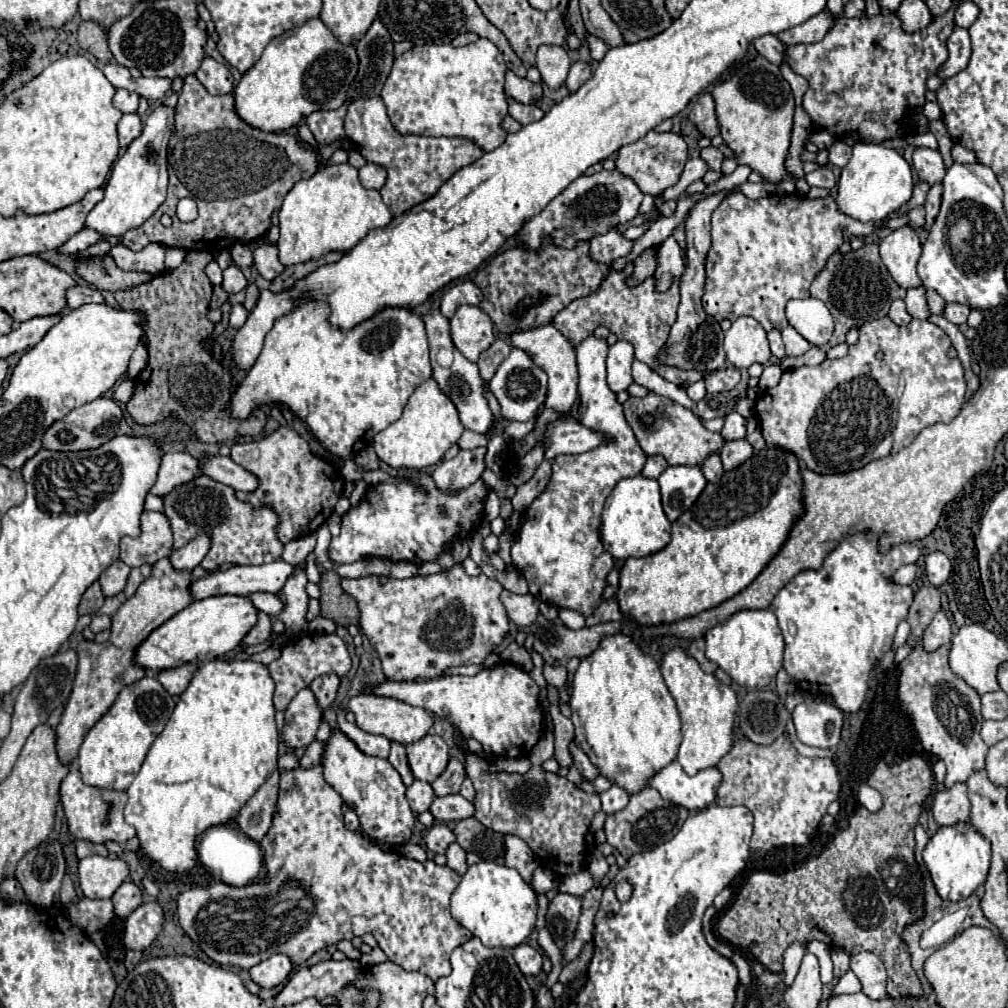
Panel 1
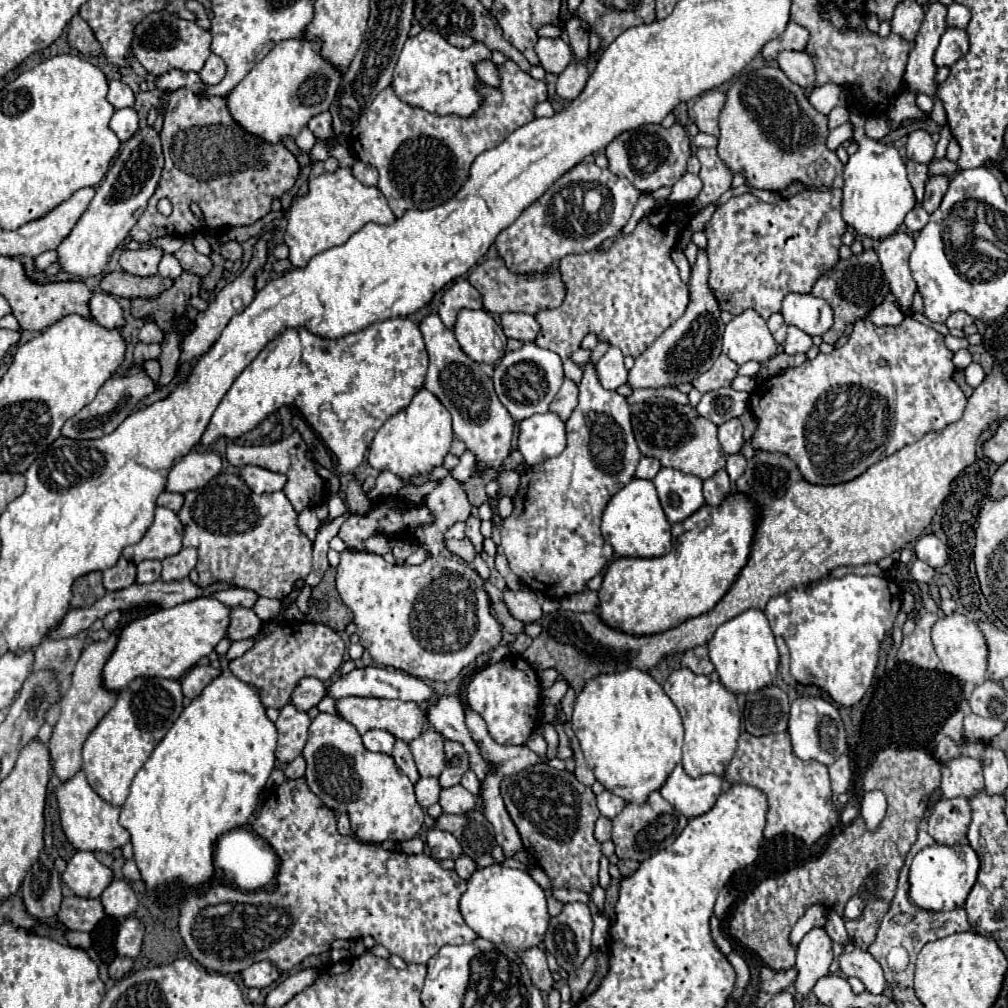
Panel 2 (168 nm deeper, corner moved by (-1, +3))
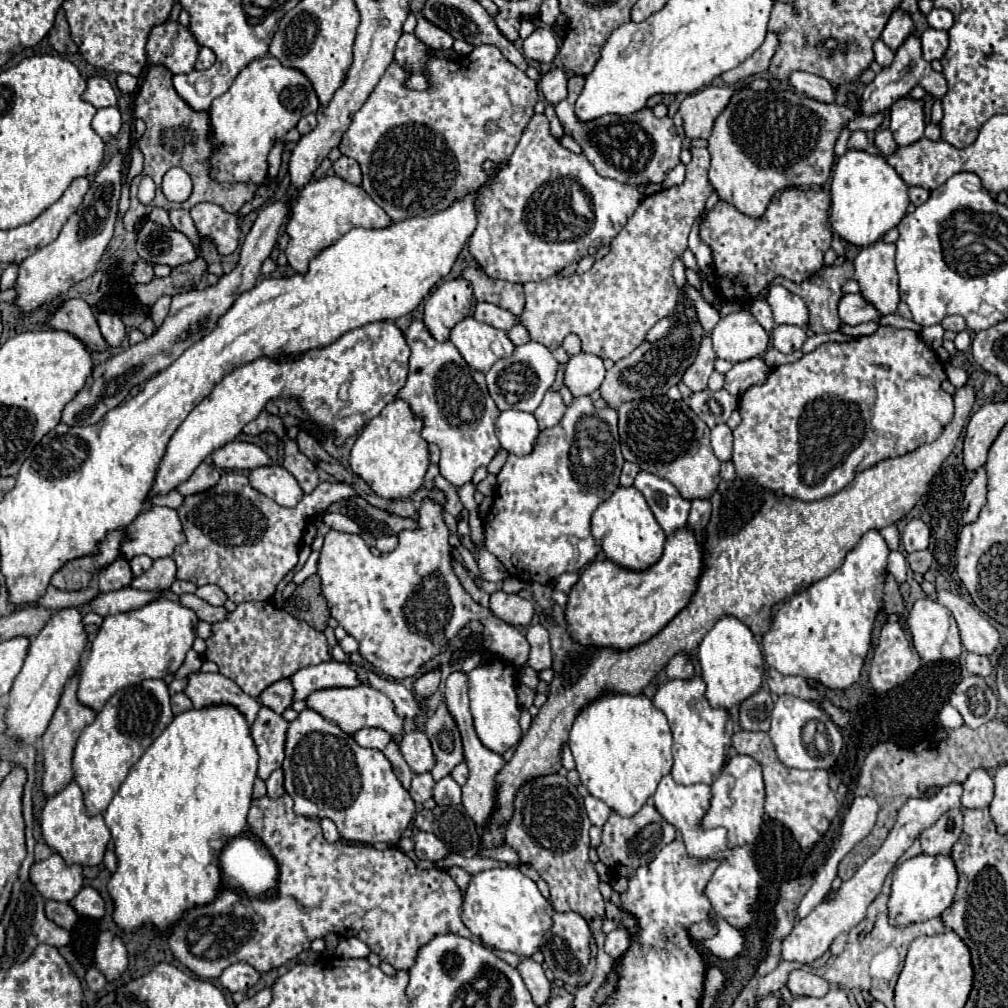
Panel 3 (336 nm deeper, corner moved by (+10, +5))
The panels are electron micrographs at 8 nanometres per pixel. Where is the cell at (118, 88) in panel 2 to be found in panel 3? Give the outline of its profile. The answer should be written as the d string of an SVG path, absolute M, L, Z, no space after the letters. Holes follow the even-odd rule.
M93 76L87 80L87 90L83 94L87 102L91 102L95 108L105 108L105 106L117 106L117 96L107 78Z

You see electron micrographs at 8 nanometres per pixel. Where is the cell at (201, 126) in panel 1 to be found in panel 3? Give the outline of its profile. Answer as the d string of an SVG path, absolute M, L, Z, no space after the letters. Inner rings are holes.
M153 66L147 70L145 74L145 80L135 96L135 116L141 118L145 124L147 124L147 130L145 134L141 136L141 140L137 142L143 156L145 156L145 168L143 168L143 174L151 176L155 186L157 186L157 196L155 200L149 204L149 206L143 206L139 200L137 200L137 184L141 180L141 176L133 178L133 186L131 186L131 208L129 212L125 214L123 218L123 224L125 224L125 230L133 232L137 228L137 224L141 220L145 220L145 216L151 214L153 208L165 208L167 212L169 210L175 210L175 208L183 208L183 210L189 210L193 208L195 204L199 202L213 202L213 204L219 204L225 212L239 212L241 206L245 202L251 202L259 184L253 184L253 182L233 182L233 184L225 184L225 182L217 182L211 178L209 174L209 158L211 154L215 152L215 146L213 142L209 140L211 136L211 122L209 122L209 114L207 112L195 112L173 88L173 82L171 82L171 72L165 68L165 66ZM173 166L179 166L183 168L191 180L193 180L193 194L189 196L189 200L181 202L181 204L173 204L169 202L163 192L161 192L161 178L163 174L173 168Z

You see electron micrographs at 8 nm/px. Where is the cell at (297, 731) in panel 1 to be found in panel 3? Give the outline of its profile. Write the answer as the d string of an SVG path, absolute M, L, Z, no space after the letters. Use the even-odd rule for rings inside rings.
M261 706L257 720L253 722L253 740L259 750L259 778L267 780L269 774L283 764L285 758L285 734L287 734L289 722L269 710L267 706Z

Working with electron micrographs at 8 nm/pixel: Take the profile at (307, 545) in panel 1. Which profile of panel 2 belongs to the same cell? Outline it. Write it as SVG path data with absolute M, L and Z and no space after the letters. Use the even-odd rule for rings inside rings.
M258 598L256 604L252 606L252 610L256 612L256 616L262 620L262 622L268 622L272 618L278 616L280 612L280 602L278 600L270 600L270 598Z

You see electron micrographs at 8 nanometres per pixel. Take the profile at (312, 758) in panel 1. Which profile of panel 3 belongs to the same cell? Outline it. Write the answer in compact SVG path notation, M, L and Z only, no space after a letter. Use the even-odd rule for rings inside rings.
M277 768L269 778L267 778L267 796L269 798L277 798L285 792L283 788L283 768Z

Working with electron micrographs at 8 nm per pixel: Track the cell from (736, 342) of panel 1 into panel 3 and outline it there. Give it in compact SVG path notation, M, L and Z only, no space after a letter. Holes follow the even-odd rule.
M749 310L721 316L711 332L713 350L717 358L729 362L743 362L763 356L769 346L769 334L749 314Z

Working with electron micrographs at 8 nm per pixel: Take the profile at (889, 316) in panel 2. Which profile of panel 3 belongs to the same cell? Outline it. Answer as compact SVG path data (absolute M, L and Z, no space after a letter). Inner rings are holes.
M845 294L839 302L839 318L843 324L861 324L861 322L879 322L881 314L871 302L865 302L861 294Z

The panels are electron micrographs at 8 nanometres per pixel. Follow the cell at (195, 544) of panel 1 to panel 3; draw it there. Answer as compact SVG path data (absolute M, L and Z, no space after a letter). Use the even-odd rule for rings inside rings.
M171 556L157 558L151 570L141 574L139 578L133 578L131 586L137 590L169 590L171 584L175 582L175 572L177 572L177 566Z

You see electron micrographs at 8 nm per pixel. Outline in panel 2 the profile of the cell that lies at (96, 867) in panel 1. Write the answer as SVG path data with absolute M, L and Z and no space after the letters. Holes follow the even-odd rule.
M76 852L62 872L62 882L80 898L98 898L112 882L112 870L100 864L92 852Z

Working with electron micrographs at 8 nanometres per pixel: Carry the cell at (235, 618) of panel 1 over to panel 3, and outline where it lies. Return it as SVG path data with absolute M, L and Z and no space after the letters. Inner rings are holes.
M165 598L149 602L139 610L103 618L103 624L99 626L99 632L93 640L89 660L83 664L79 690L77 690L79 702L99 712L101 706L105 706L105 702L117 690L137 684L137 682L143 682L147 678L165 678L167 674L175 674L179 670L179 666L183 664L187 652L193 648L193 642L197 638L197 622L199 622L199 618L197 618L197 614L193 614L193 610L189 610L187 606L181 606L179 602L165 600Z

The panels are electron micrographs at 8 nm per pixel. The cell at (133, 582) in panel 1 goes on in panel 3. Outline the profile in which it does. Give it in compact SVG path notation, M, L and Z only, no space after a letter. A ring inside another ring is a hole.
M135 556L129 564L131 564L131 572L133 572L133 576L137 578L137 576L141 576L145 570L151 568L153 560L151 560L149 556Z

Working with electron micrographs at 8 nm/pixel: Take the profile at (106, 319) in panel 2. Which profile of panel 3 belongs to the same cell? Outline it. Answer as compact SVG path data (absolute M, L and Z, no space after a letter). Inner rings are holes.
M101 312L101 314L97 314L97 324L109 346L121 346L123 338L125 338L125 326L123 326L121 318L117 318L115 314Z

